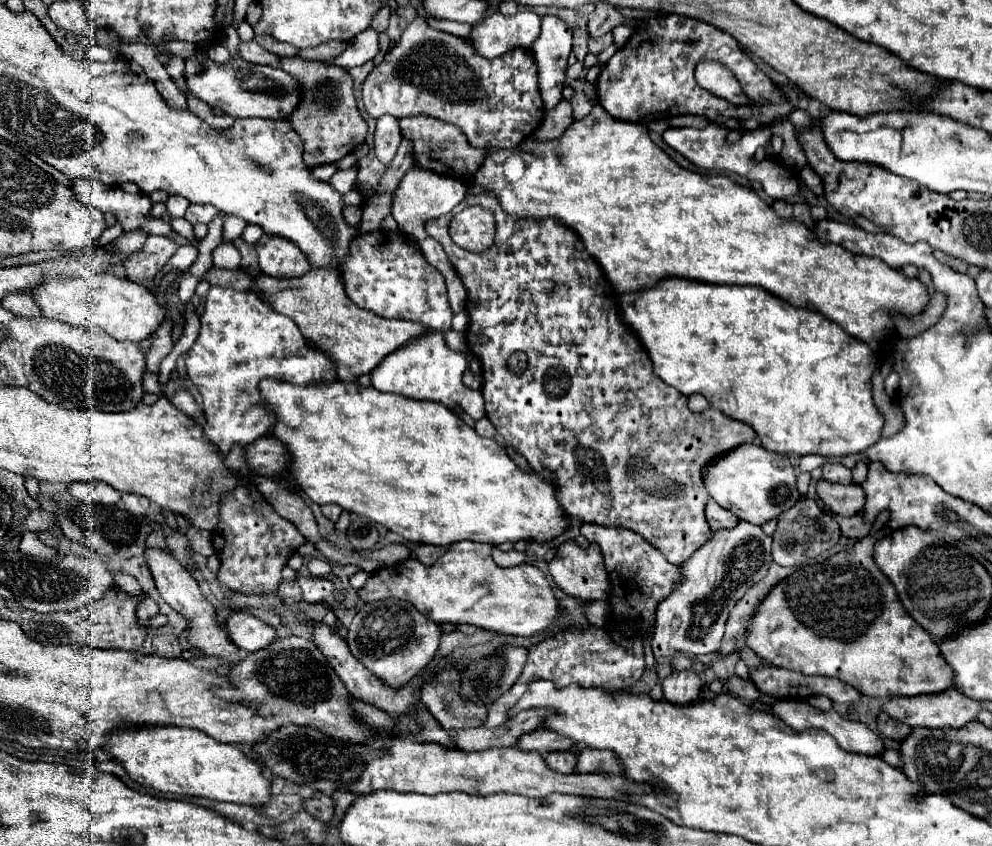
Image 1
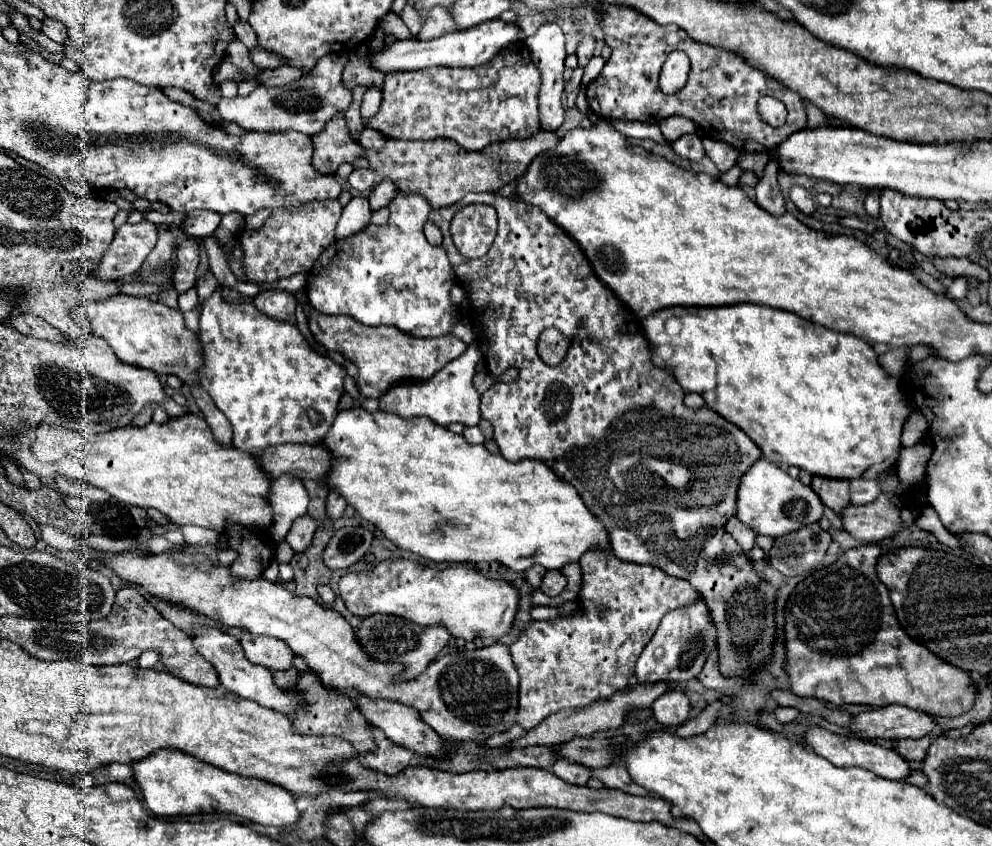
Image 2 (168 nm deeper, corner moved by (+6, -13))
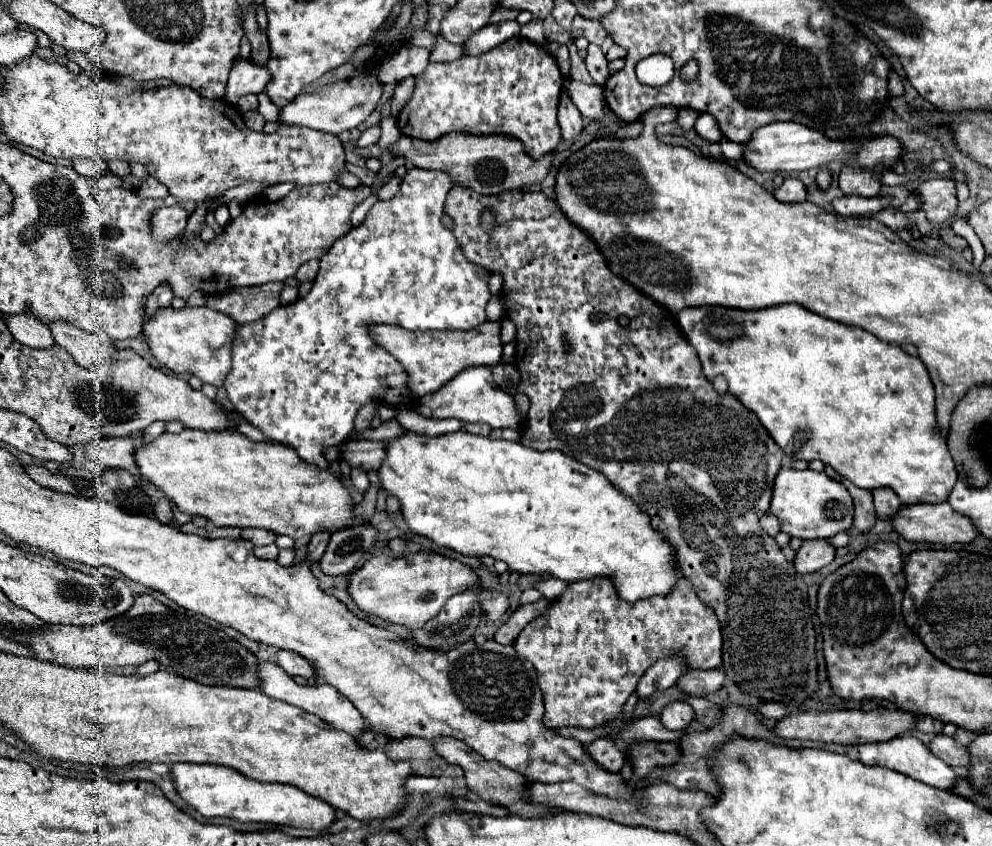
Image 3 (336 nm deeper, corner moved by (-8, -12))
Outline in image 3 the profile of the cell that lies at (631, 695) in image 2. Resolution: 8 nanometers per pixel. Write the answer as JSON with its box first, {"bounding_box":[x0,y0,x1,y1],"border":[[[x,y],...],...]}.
{"bounding_box":[676,669,724,695],"border":[[[710,669],[710,671],[690,671],[684,673],[678,683],[676,683],[684,693],[688,695],[710,695],[722,689],[724,685],[724,673],[720,669]]]}

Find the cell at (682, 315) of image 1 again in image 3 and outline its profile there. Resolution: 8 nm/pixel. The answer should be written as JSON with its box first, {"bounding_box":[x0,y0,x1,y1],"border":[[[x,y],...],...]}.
{"bounding_box":[678,305,958,505],"border":[[[778,305],[770,309],[758,309],[758,311],[742,311],[742,309],[726,309],[726,307],[686,307],[678,313],[678,323],[686,339],[696,349],[702,361],[702,371],[706,379],[712,381],[716,375],[724,375],[728,379],[730,393],[736,395],[748,409],[752,409],[758,415],[762,425],[768,429],[772,439],[782,447],[786,455],[794,459],[804,459],[804,461],[820,459],[822,463],[832,465],[842,477],[846,477],[854,485],[868,489],[868,491],[890,487],[904,505],[944,503],[948,499],[954,483],[958,481],[958,473],[950,457],[950,451],[946,447],[948,435],[942,435],[936,425],[936,393],[934,393],[934,385],[930,381],[928,369],[922,365],[920,357],[912,357],[906,351],[902,351],[898,345],[884,343],[860,327],[850,327],[850,325],[830,321],[826,317],[818,317],[810,313],[808,309],[802,309],[802,305]]]}

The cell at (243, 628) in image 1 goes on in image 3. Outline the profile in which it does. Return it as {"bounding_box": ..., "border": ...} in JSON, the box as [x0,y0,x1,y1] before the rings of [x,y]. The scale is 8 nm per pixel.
{"bounding_box":[278,651,316,679],"border":[[[278,651],[278,665],[292,677],[300,675],[304,679],[316,679],[314,667],[298,653],[290,653],[290,651]]]}

